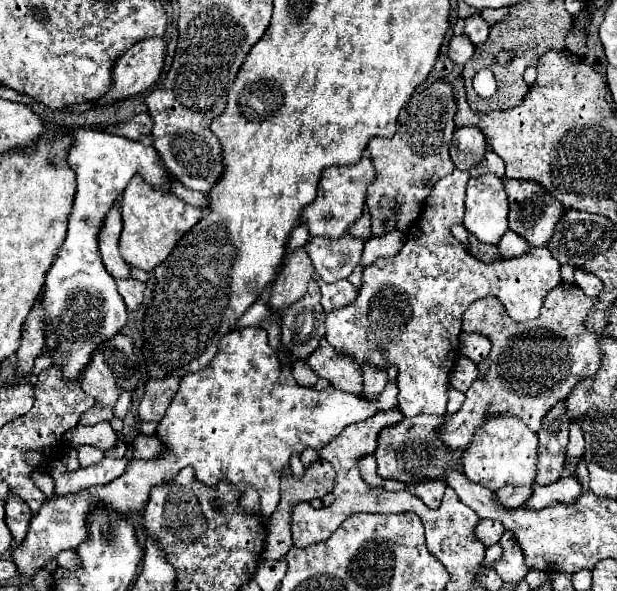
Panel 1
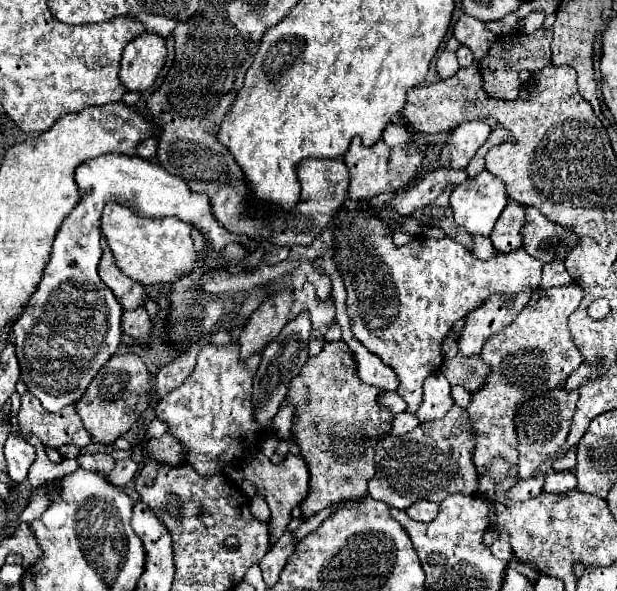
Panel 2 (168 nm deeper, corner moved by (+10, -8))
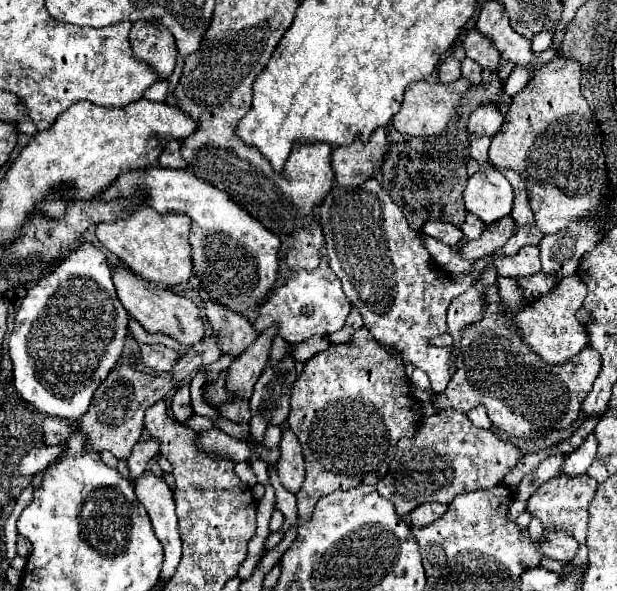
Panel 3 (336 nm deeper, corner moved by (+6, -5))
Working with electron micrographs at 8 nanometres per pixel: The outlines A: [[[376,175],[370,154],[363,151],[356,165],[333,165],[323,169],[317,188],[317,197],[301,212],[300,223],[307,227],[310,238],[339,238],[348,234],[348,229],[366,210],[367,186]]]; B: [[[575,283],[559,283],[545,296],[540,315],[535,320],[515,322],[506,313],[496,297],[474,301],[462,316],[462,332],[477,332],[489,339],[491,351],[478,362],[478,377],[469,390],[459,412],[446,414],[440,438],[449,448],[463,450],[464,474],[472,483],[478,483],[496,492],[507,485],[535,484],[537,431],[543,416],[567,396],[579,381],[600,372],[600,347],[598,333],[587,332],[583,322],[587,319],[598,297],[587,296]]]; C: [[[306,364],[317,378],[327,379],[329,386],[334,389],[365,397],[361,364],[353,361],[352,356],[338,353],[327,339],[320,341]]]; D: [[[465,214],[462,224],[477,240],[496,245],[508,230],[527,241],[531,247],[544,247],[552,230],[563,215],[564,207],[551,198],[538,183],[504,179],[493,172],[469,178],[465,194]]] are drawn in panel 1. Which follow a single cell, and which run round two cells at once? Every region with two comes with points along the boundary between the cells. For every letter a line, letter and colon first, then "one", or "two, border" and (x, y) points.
A: one
B: two, border (536, 434), (519, 418), (510, 414), (496, 414), (477, 430), (470, 444), (463, 450)
C: one
D: two, border (505, 179), (503, 183), (509, 206), (507, 213), (508, 229)

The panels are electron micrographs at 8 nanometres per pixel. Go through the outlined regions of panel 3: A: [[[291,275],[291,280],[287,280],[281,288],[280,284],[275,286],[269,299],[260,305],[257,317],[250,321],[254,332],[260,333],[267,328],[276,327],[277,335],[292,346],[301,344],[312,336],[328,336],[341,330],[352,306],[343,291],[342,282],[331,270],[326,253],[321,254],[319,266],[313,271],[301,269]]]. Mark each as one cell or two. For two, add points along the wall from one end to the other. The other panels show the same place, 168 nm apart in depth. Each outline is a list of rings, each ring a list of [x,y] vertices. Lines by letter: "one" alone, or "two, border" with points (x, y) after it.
A: one

